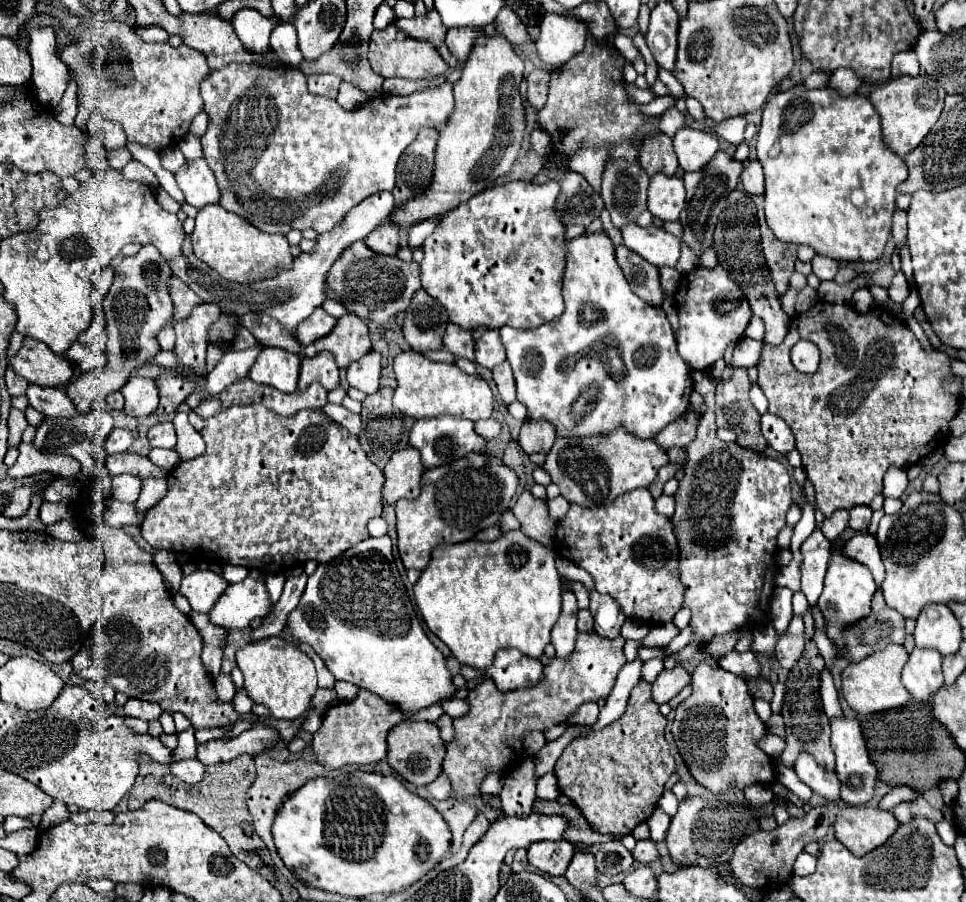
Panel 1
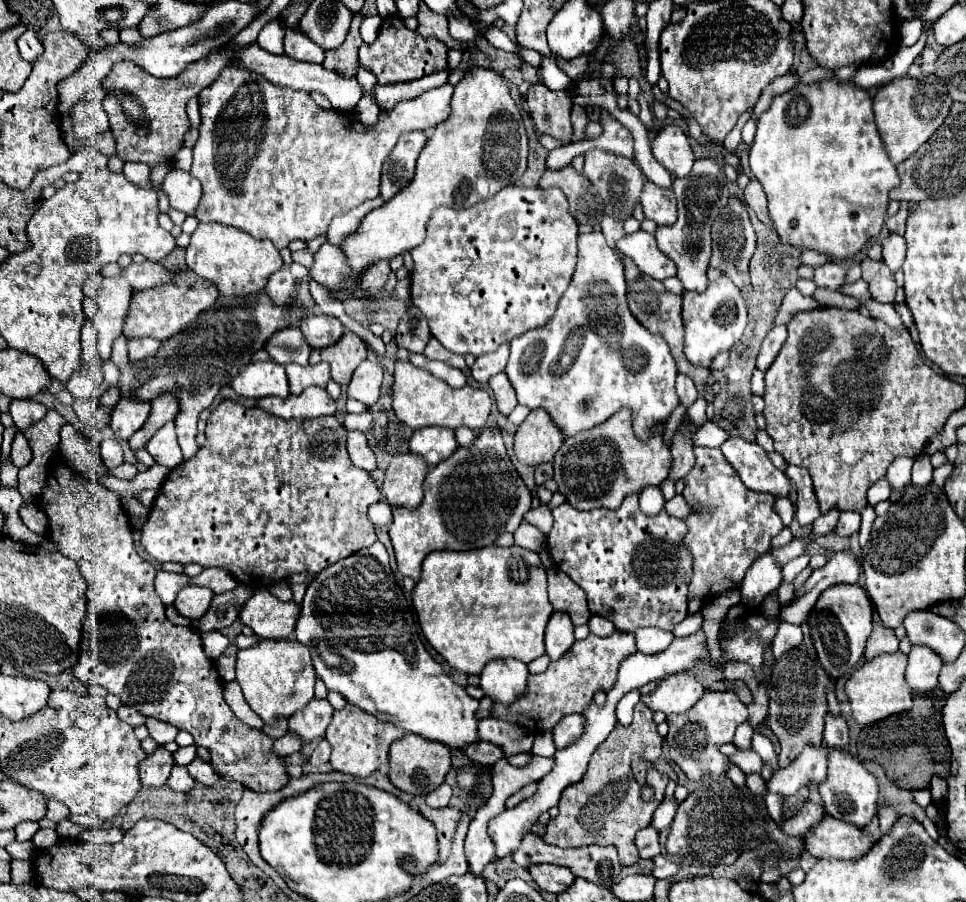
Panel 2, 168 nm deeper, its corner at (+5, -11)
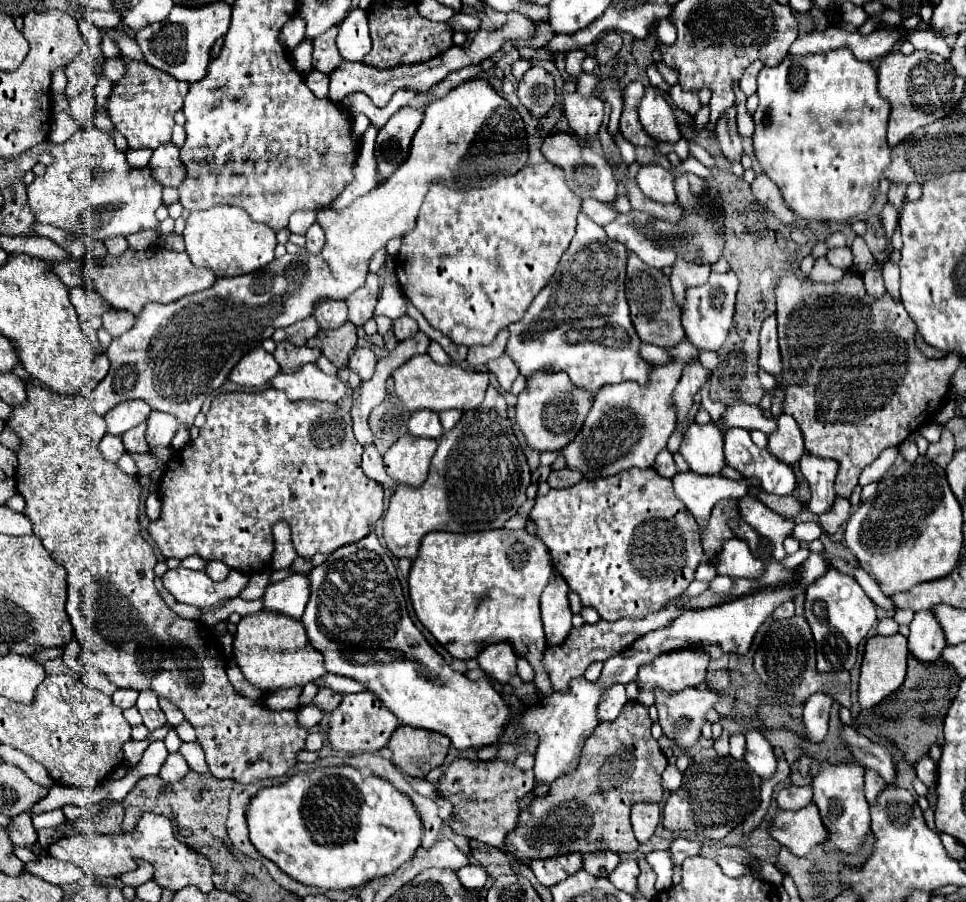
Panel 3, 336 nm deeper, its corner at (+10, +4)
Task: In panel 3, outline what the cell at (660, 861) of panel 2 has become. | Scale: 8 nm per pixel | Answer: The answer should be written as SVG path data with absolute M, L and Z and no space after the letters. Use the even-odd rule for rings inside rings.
M677 837L677 839L673 839L673 843L671 843L671 847L669 847L671 861L673 861L675 865L681 865L683 859L687 859L687 857L691 857L691 855L699 855L699 849L701 849L699 843L695 843L695 841L691 841L691 839L685 839L685 837Z

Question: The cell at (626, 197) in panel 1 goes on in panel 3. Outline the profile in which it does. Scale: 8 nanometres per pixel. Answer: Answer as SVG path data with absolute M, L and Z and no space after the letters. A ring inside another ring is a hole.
M571 93L565 97L565 117L579 141L595 141L603 121L603 101L597 97L585 99L579 93Z

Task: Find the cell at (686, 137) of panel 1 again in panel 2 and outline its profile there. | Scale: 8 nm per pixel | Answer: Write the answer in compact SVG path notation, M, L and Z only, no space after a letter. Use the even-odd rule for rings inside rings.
M666 124L658 130L652 144L654 158L674 176L688 176L694 164L690 140L678 124Z

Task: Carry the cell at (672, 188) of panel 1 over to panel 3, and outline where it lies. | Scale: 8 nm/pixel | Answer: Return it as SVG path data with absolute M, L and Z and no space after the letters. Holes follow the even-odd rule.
M643 165L635 179L645 197L649 197L657 203L663 203L663 205L677 201L673 177L667 169L659 167L659 165Z

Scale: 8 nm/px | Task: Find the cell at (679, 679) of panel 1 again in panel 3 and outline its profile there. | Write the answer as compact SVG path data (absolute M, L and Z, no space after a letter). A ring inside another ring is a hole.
M673 651L657 657L653 663L643 665L637 675L639 695L637 701L651 707L655 691L679 693L687 687L697 687L705 679L709 657L699 651Z

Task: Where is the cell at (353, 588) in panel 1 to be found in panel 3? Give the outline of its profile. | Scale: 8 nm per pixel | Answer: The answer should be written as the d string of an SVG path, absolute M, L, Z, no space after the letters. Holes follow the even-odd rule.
M369 533L365 539L343 545L333 551L325 563L313 567L307 575L311 595L301 617L305 633L311 645L325 657L325 669L333 675L343 675L365 685L403 725L421 727L447 735L457 749L483 747L499 743L503 727L509 719L509 709L503 703L501 695L487 681L469 681L463 673L453 671L443 657L427 643L421 631L413 625L401 583L397 579L395 565L387 549L379 543L375 533ZM407 637L413 637L417 645L409 645Z

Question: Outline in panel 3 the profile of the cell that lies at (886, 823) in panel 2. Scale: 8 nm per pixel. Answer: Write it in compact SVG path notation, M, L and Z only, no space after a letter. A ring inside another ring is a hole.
M865 769L865 797L867 797L867 801L869 801L871 805L877 801L879 793L881 793L885 787L887 787L887 783L885 783L885 779L883 779L877 771Z

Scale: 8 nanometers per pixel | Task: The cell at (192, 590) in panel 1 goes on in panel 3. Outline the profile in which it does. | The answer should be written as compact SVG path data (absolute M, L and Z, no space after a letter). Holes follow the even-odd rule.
M185 567L169 569L163 577L165 589L185 605L193 607L215 607L225 599L237 597L249 583L249 575L241 571L231 571L225 581L211 581L203 571L193 571Z

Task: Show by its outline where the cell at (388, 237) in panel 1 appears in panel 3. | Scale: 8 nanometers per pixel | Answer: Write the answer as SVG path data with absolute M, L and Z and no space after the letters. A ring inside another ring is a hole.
M369 273L365 285L361 289L353 291L345 301L349 307L349 321L355 325L363 325L367 319L371 319L379 293L381 293L379 277L377 277L377 273Z

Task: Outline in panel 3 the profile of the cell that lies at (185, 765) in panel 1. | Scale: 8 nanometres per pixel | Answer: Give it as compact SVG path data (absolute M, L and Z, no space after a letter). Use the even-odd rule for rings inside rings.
M171 753L171 755L167 757L167 761L163 763L159 775L161 775L163 781L167 781L167 783L177 783L179 779L183 779L183 777L187 775L187 771L189 771L189 765L187 765L187 761L183 759L183 755L181 755L181 753Z

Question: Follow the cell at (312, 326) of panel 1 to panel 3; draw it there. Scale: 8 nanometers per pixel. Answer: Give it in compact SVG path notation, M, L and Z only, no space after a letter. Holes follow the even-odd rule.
M323 299L315 305L313 317L317 319L321 329L337 329L347 321L347 305L345 301Z

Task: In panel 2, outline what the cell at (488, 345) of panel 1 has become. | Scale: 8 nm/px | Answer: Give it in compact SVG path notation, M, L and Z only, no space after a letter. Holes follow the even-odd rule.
M502 344L496 352L490 352L490 354L482 354L476 358L470 374L476 382L480 384L486 384L490 376L498 374L498 372L504 372L506 368L506 362L508 362L508 354L510 354L510 346L508 344Z

